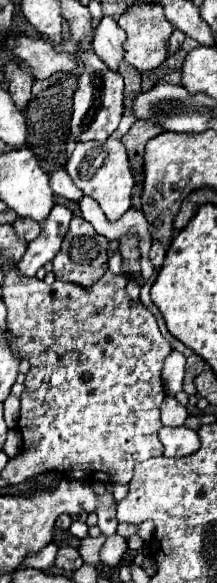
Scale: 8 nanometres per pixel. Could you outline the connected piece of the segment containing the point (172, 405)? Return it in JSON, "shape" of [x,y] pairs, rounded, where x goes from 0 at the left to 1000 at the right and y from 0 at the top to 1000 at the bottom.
{"shape":[[[765,679],[756,693],[747,693],[756,731],[829,731],[829,727],[848,727],[857,717],[866,717],[866,703],[802,679]]]}

